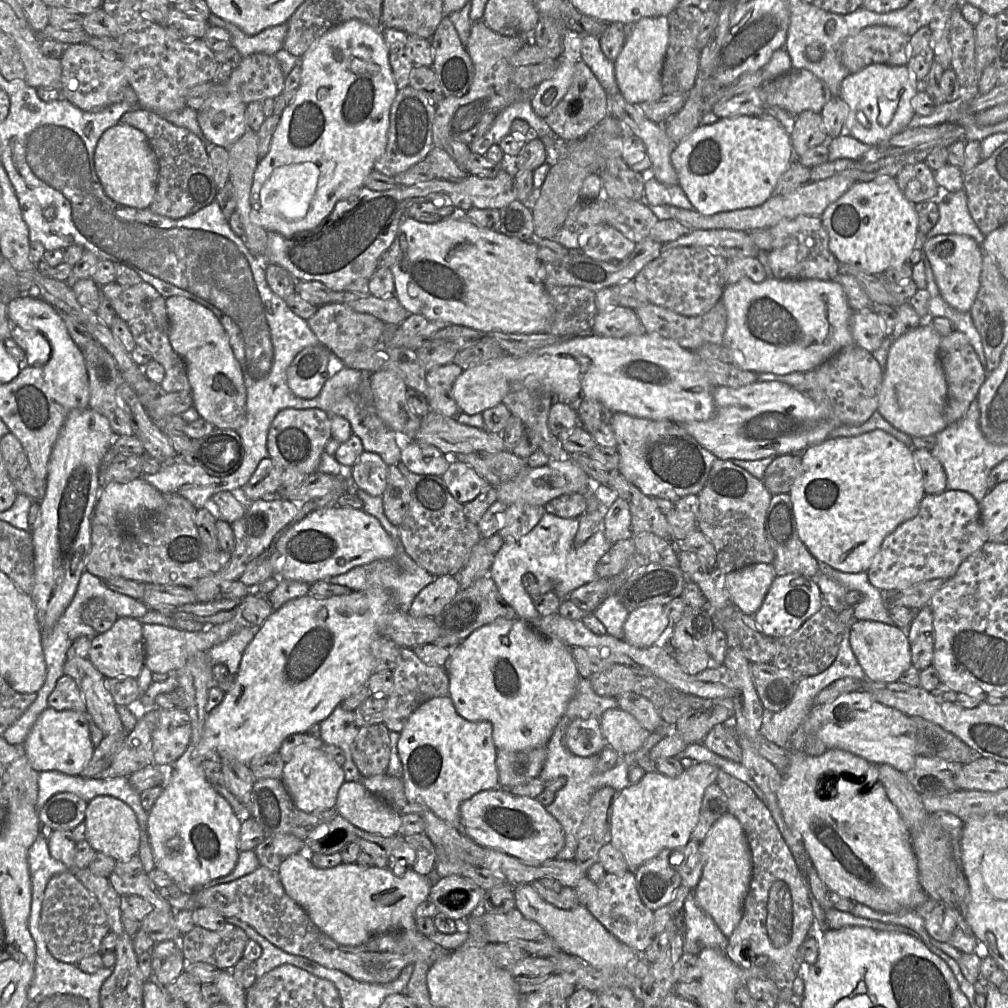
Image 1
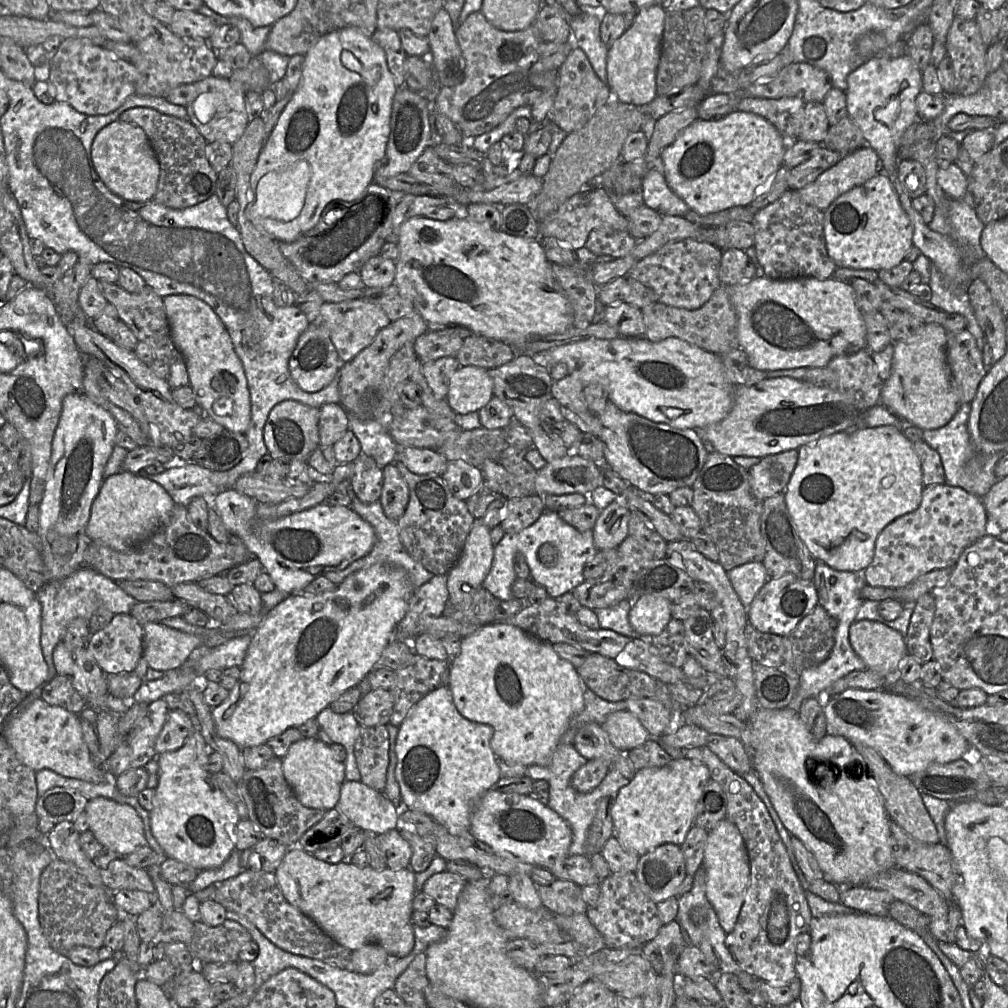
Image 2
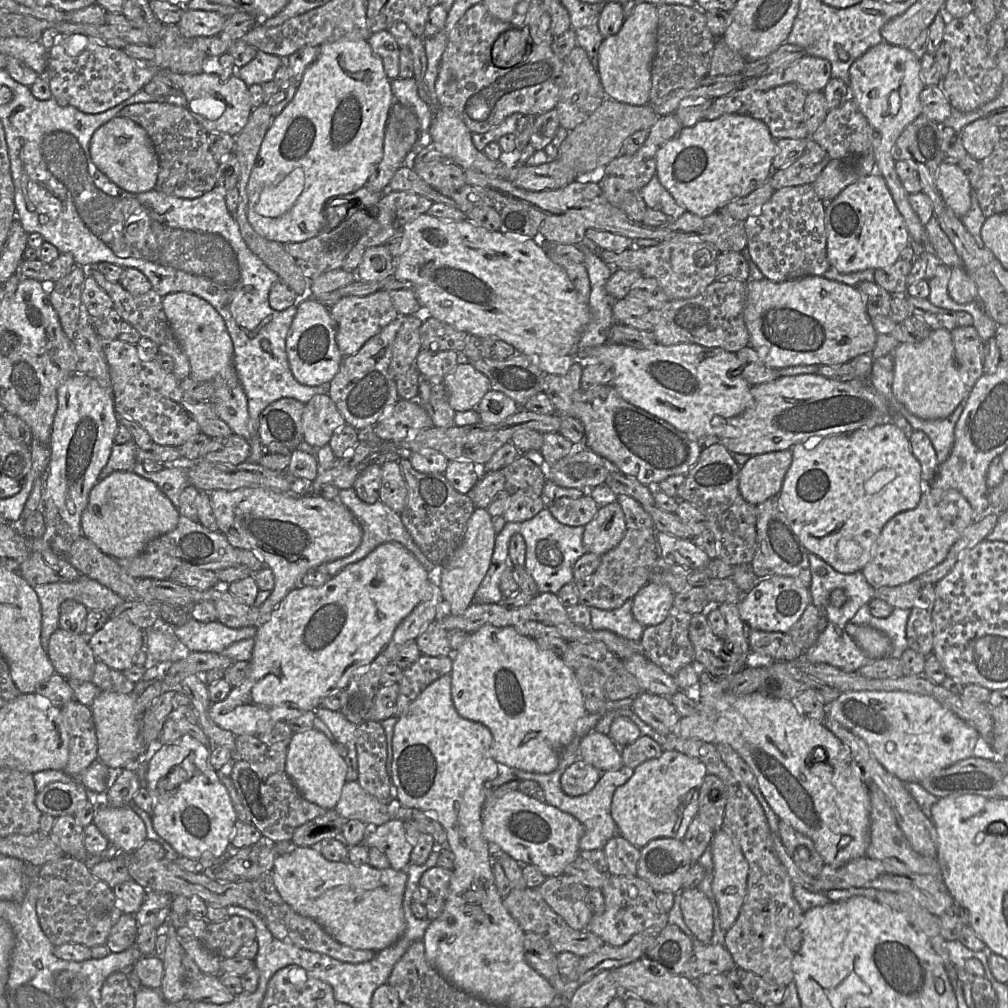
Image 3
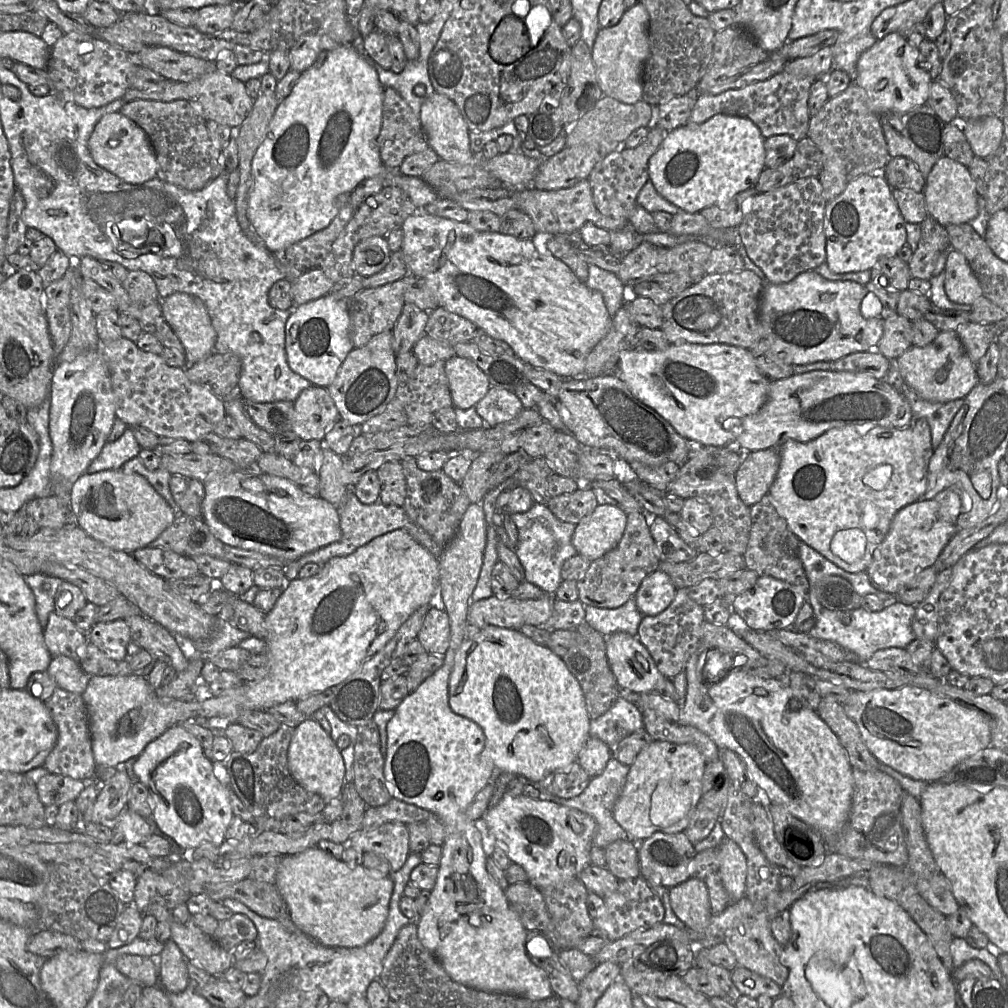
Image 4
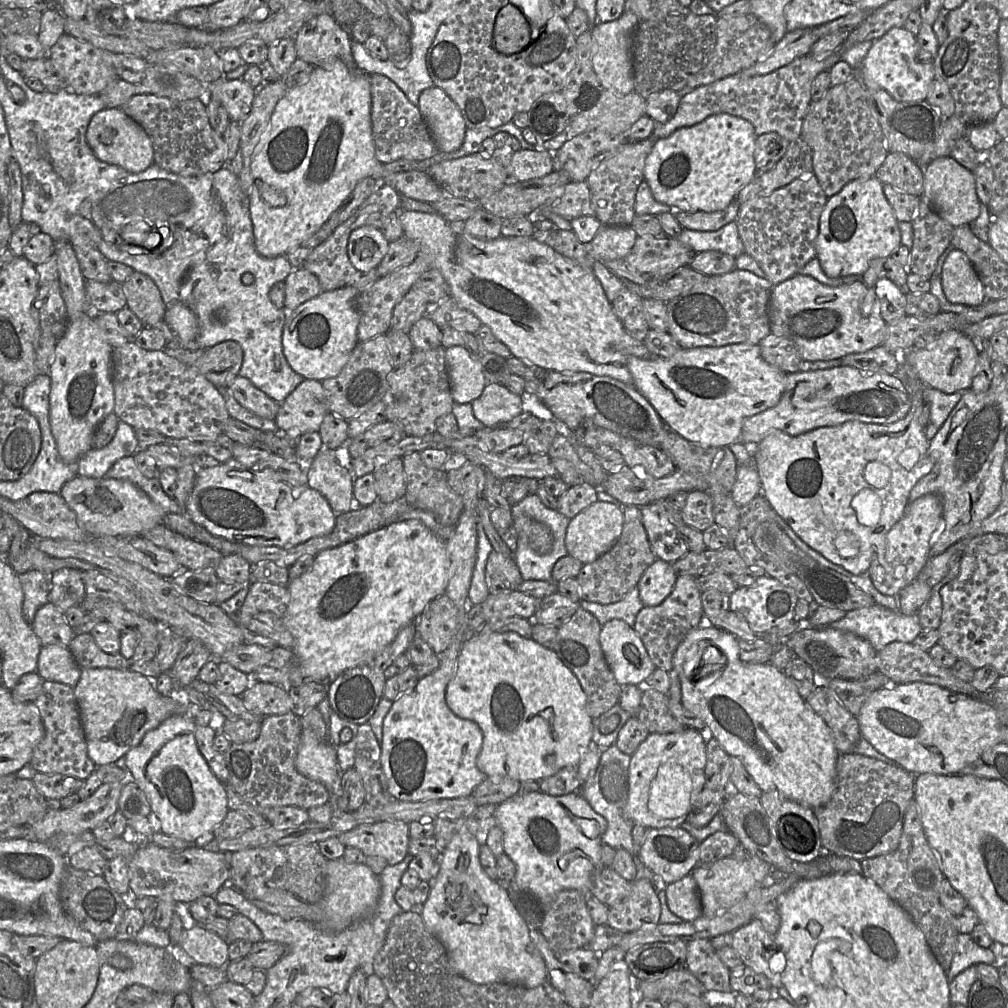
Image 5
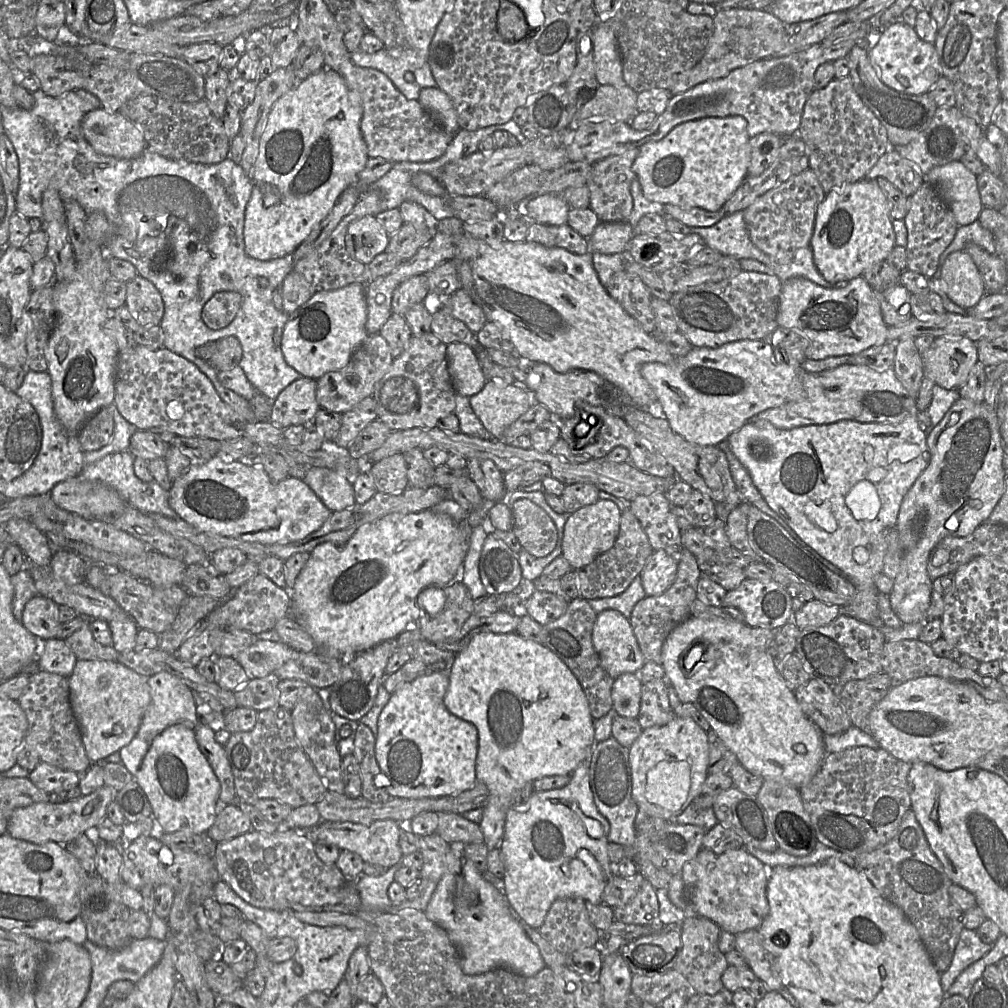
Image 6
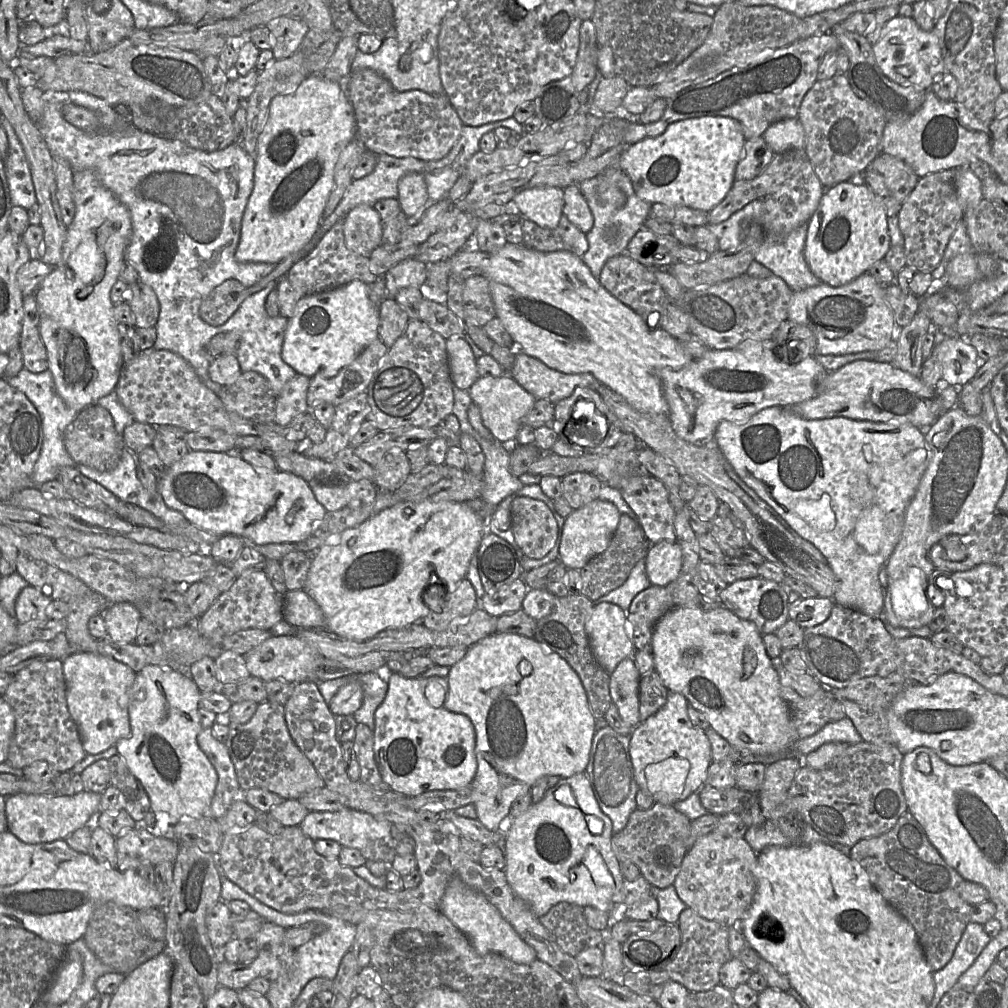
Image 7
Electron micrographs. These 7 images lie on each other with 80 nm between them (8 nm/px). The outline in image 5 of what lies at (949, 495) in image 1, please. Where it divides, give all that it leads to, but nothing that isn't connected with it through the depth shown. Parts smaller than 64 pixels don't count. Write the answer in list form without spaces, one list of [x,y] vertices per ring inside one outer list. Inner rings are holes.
[[[937,494],[924,495],[907,506],[903,517],[890,529],[883,546],[872,556],[868,575],[882,594],[897,596],[927,564],[931,545],[943,525],[942,501]]]

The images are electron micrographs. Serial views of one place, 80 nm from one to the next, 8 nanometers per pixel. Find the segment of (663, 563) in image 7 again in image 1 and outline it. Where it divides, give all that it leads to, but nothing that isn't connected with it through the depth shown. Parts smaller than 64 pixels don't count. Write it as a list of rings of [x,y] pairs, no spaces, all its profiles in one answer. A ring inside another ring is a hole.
[[[663,605],[643,606],[629,613],[624,623],[624,641],[639,648],[650,647],[669,626]]]

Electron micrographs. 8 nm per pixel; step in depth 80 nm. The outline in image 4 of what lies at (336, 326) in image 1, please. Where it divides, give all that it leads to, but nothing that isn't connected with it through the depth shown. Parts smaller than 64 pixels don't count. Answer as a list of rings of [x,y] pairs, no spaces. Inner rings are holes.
[[[407,274],[404,278],[376,288],[365,288],[348,299],[350,336],[353,348],[365,345],[374,336],[392,331],[404,305],[404,292],[417,277]]]

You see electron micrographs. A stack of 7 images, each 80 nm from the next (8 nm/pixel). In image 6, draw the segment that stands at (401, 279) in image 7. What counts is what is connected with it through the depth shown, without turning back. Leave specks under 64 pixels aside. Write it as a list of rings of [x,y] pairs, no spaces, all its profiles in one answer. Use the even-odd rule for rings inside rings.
[[[416,275],[398,285],[392,295],[392,312],[404,316],[415,304],[422,303],[429,293],[426,275]]]

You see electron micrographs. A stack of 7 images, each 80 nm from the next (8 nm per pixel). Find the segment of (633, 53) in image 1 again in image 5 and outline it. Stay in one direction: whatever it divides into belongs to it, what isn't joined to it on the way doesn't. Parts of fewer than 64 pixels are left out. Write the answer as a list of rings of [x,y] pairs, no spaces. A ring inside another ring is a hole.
[[[625,11],[618,20],[604,23],[597,22],[591,28],[593,39],[592,64],[603,89],[622,95],[635,90],[631,41],[637,22],[637,16],[634,13]]]

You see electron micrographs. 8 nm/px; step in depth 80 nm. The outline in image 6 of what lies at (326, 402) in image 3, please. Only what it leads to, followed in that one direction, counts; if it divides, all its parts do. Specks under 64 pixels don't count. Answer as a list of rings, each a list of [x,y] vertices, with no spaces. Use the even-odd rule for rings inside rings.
[[[303,376],[289,384],[272,402],[270,422],[283,431],[289,426],[312,423],[320,408],[316,386],[316,380]]]

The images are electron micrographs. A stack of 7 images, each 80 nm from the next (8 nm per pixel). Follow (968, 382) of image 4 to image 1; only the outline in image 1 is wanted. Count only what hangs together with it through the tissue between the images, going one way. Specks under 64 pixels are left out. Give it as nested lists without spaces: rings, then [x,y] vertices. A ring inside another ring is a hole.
[[[923,322],[916,329],[893,340],[888,353],[883,381],[879,394],[878,411],[892,426],[911,437],[935,435],[948,426],[945,408],[948,397],[948,384],[939,358],[942,336],[930,322]]]

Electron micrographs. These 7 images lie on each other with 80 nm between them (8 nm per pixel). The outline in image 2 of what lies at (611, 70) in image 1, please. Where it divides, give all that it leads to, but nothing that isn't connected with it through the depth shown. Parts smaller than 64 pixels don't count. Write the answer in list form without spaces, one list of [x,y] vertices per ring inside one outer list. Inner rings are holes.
[[[580,7],[582,13],[569,22],[570,43],[585,53],[597,77],[607,84],[608,48],[600,37],[600,25],[605,10],[602,7]]]

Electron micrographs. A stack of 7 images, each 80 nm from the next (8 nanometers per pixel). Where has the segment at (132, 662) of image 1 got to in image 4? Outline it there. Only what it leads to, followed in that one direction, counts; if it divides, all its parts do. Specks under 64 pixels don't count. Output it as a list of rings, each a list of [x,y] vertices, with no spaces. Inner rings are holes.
[[[125,620],[96,623],[88,633],[93,643],[109,658],[121,661],[127,658],[127,645],[132,641],[131,631]]]

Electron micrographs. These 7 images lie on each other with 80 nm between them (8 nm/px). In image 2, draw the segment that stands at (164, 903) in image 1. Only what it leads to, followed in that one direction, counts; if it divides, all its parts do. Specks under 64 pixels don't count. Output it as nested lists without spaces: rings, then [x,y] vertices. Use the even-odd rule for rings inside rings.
[[[124,858],[112,860],[100,875],[104,884],[114,893],[119,890],[140,890],[149,894],[151,904],[159,902],[155,885],[145,869],[138,869],[128,865]]]

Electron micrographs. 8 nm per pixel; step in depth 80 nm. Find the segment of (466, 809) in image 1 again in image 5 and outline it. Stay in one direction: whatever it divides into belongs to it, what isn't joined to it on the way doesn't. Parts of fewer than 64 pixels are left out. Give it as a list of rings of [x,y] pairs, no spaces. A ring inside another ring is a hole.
[[[542,791],[523,796],[516,794],[500,803],[492,817],[503,832],[504,853],[516,866],[515,876],[506,886],[511,895],[514,893],[529,895],[538,903],[542,912],[549,908],[555,896],[562,890],[575,889],[588,897],[591,896],[593,877],[604,867],[601,861],[601,849],[607,822],[603,816],[593,810],[580,792],[562,796],[551,796]],[[582,819],[594,820],[597,823],[599,831],[595,838],[588,838],[583,834],[580,829]]]

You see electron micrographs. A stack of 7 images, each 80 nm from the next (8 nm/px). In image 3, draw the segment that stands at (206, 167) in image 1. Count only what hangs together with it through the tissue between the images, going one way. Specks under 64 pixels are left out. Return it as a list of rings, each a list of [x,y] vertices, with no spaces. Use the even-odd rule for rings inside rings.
[[[167,102],[135,103],[118,115],[141,126],[152,141],[159,169],[154,189],[169,196],[194,199],[217,185],[219,162],[210,150],[208,133],[186,107]]]

